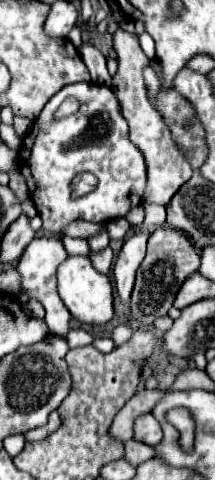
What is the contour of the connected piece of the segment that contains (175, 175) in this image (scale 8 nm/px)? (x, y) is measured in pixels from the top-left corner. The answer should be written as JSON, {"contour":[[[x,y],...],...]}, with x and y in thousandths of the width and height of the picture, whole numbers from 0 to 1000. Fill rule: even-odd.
{"contour":[[[544,60],[526,73],[526,102],[544,110],[544,131],[553,131],[553,148],[526,160],[526,194],[544,198],[572,244],[600,256],[600,290],[665,319],[684,340],[684,385],[665,398],[665,423],[777,427],[795,410],[833,398],[833,390],[888,373],[898,365],[888,340],[870,323],[842,315],[842,306],[805,294],[758,240],[702,219],[684,202],[665,144],[702,135],[702,123],[656,106],[637,73]]]}

